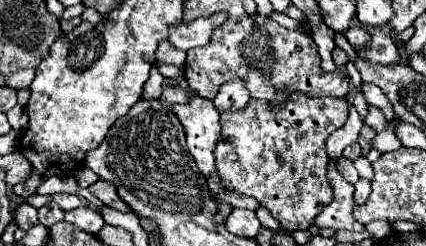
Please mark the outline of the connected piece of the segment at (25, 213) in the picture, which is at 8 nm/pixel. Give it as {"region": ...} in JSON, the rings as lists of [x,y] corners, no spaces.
{"region":[[[22,202],[16,208],[16,222],[18,222],[18,226],[22,230],[30,230],[32,226],[36,226],[38,224],[38,212],[36,212],[36,208],[32,208],[30,204]]]}

